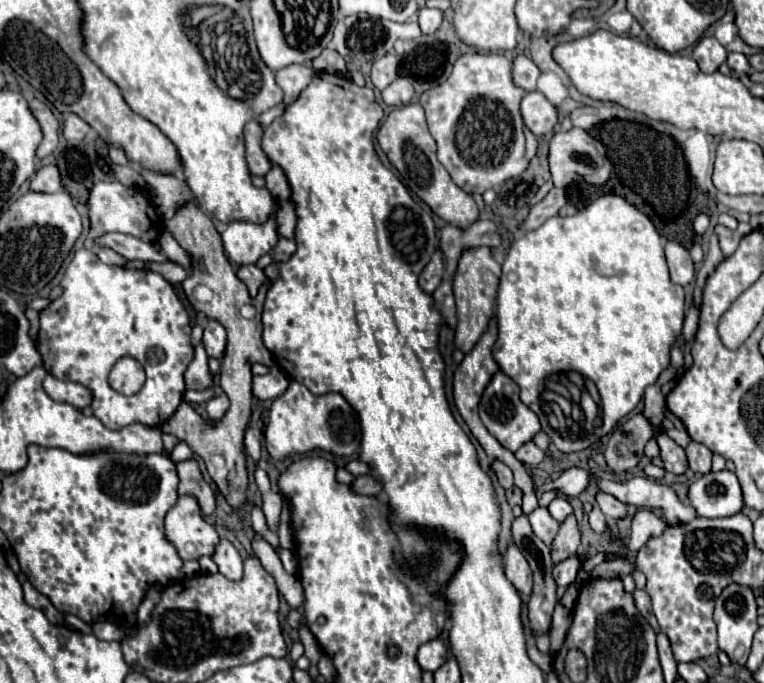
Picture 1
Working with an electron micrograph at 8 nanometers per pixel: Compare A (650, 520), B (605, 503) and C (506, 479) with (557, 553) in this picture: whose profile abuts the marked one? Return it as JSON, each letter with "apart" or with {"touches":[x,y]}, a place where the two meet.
{"A":"apart","B":"apart","C":"apart"}

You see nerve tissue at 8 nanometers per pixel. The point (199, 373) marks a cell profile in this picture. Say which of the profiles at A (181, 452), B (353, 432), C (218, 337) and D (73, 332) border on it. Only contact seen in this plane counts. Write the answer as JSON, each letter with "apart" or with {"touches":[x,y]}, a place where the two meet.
{"A":"apart","B":"apart","C":{"touches":[205,350]},"D":{"touches":[186,370]}}

